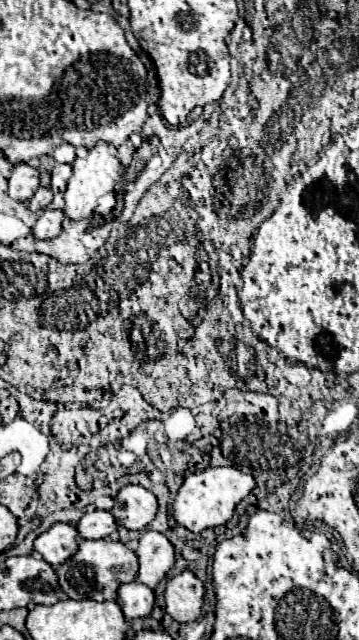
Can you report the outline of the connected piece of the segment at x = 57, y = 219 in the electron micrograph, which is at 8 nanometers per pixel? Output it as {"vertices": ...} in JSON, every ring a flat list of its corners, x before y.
{"vertices":[[44,210,44,214,38,218,36,226,32,228,34,236,40,240,48,240,54,238,62,232,62,210]]}

